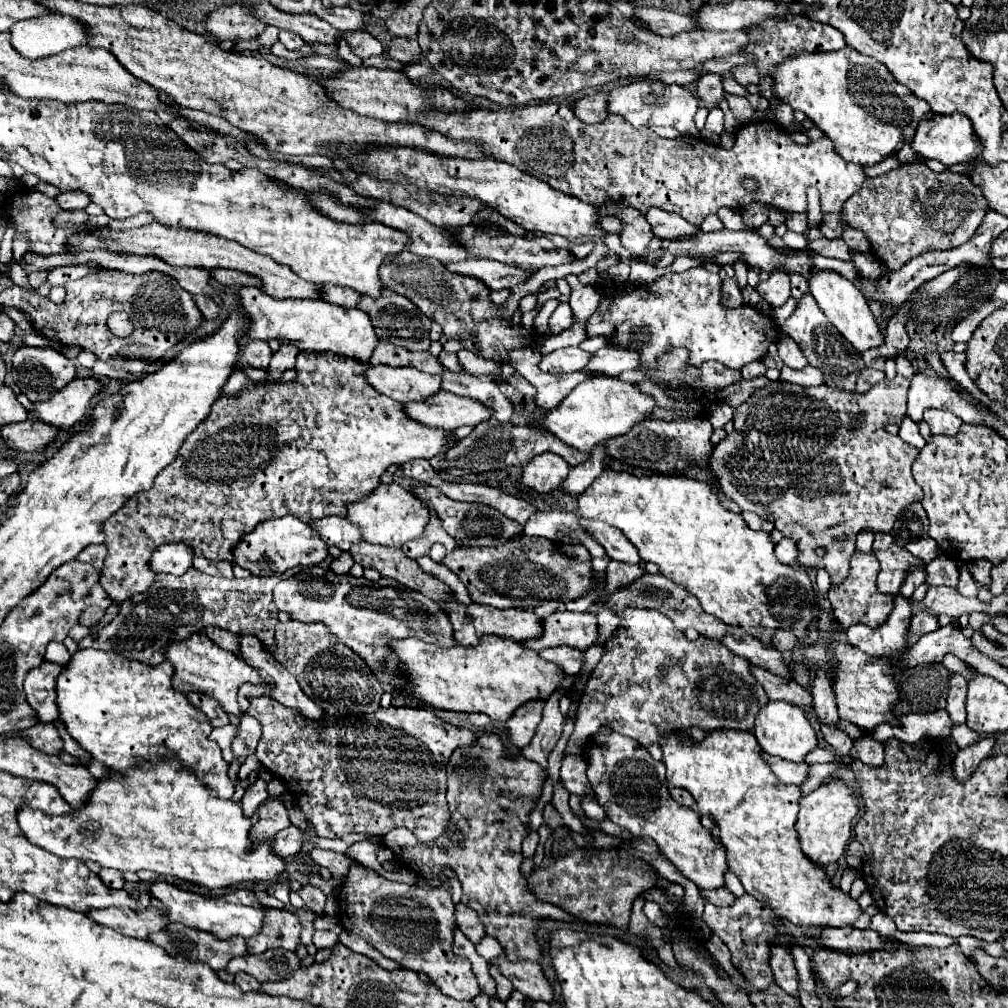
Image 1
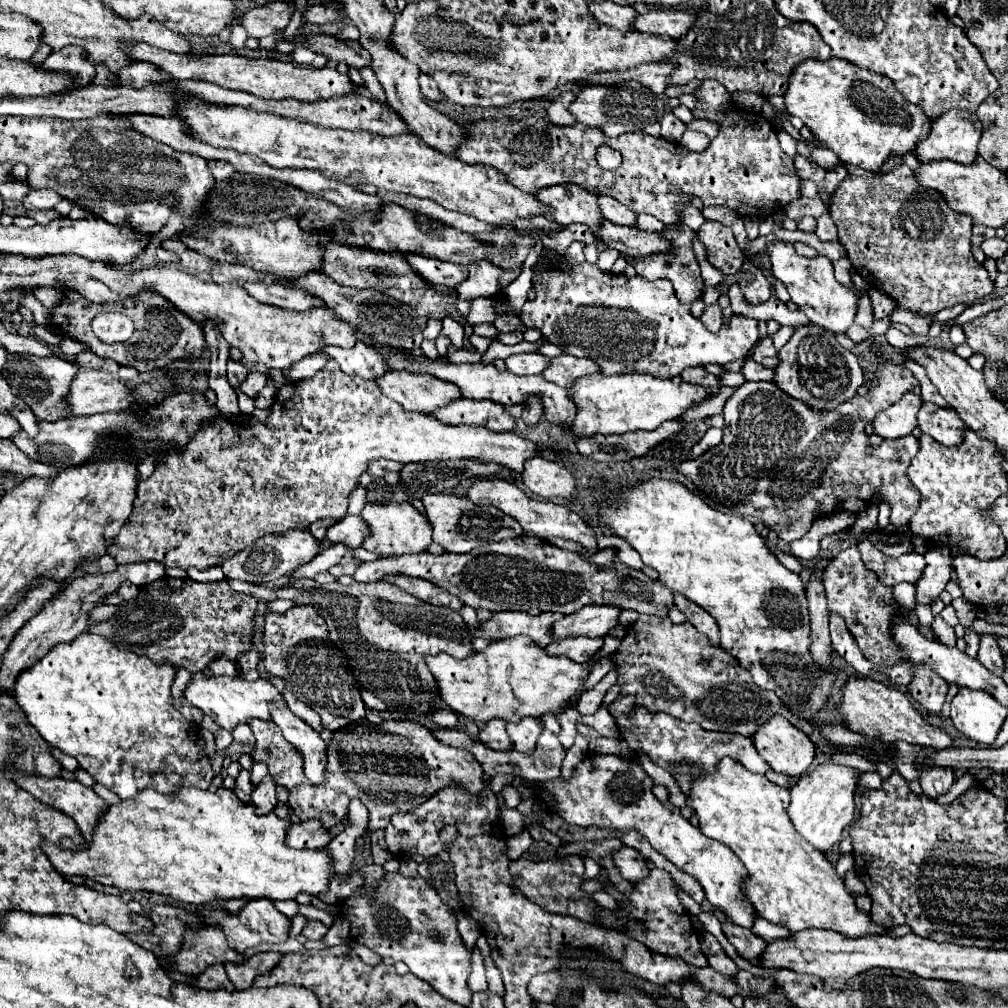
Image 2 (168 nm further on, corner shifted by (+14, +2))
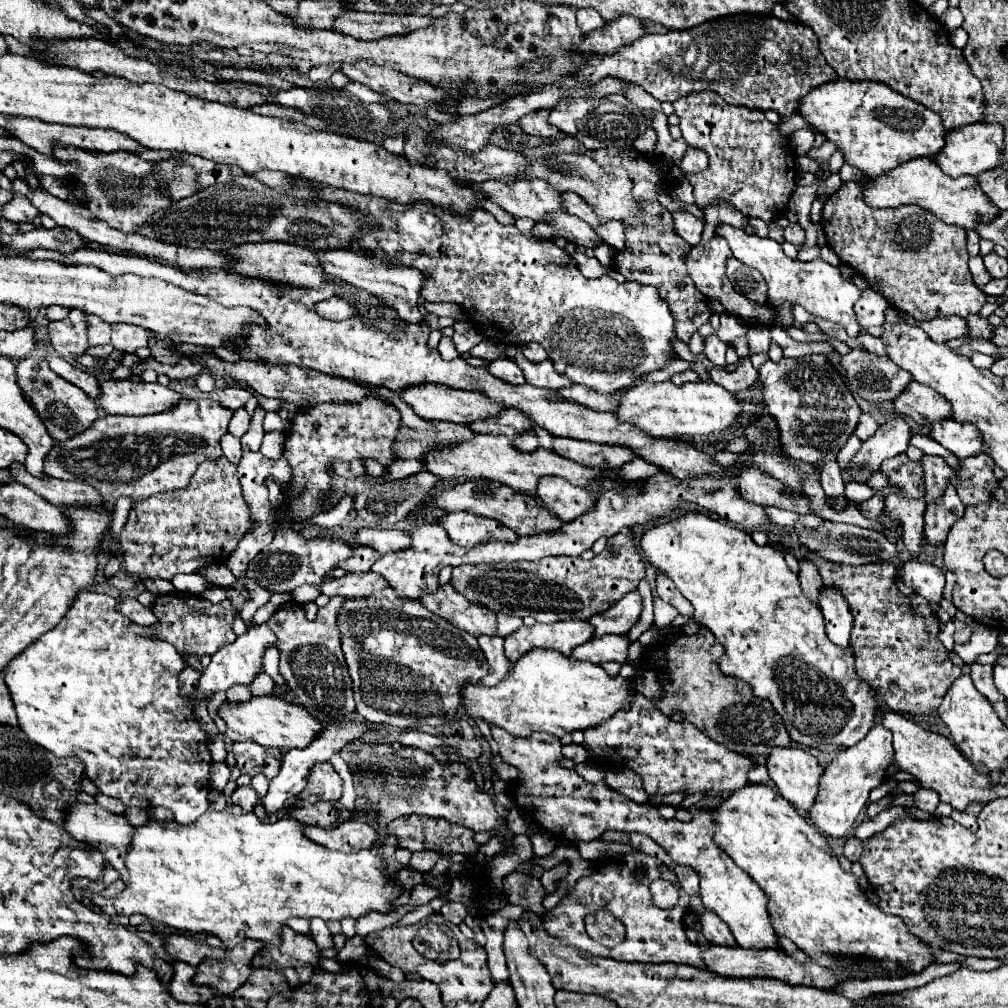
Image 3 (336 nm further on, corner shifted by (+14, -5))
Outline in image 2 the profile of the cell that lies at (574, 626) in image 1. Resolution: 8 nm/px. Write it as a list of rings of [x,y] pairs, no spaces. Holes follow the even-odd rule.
[[[594,604],[588,608],[582,608],[580,612],[574,612],[572,616],[564,616],[560,622],[556,622],[556,640],[562,636],[588,636],[598,638],[610,634],[618,626],[620,608],[608,606],[608,604]]]

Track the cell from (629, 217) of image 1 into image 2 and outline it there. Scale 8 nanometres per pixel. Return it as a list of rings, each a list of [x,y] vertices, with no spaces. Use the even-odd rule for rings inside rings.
[[[556,184],[538,190],[534,196],[538,202],[550,208],[550,212],[544,216],[562,226],[578,222],[596,232],[596,222],[604,220],[598,212],[596,196],[592,192],[584,192],[584,188],[576,188],[576,184]]]

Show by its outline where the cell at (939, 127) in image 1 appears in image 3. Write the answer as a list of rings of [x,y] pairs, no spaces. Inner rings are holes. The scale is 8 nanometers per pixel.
[[[970,123],[968,127],[958,127],[956,131],[946,133],[946,145],[934,155],[934,161],[938,167],[950,175],[950,177],[962,177],[962,175],[978,175],[980,171],[988,171],[998,167],[1000,151],[1004,147],[1004,131],[1002,127],[996,127],[996,123]]]

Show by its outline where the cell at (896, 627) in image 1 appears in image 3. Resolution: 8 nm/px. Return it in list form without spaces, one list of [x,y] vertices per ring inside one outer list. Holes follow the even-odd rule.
[[[822,589],[820,595],[820,611],[826,621],[826,633],[832,643],[842,649],[848,649],[850,629],[852,629],[852,615],[848,603],[836,589]]]

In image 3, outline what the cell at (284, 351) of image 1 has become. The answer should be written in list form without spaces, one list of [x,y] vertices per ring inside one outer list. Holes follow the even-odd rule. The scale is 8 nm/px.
[[[240,407],[240,409],[234,411],[230,431],[234,431],[236,437],[242,437],[246,433],[246,429],[248,429],[248,423],[250,423],[250,413],[244,407]]]

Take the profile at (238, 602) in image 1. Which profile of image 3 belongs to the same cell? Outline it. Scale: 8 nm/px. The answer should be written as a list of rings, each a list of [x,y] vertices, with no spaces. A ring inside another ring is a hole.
[[[172,591],[166,595],[158,595],[152,603],[152,611],[158,617],[158,623],[152,625],[154,635],[150,639],[160,639],[160,641],[172,643],[184,659],[188,659],[188,657],[202,659],[204,655],[212,657],[220,647],[236,641],[232,623],[236,619],[238,609],[234,607],[234,603],[230,599],[226,599],[222,603],[210,603],[208,599],[192,595],[192,593]]]

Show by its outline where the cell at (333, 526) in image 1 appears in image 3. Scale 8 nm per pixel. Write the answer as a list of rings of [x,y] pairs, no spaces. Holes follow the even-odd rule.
[[[360,529],[354,533],[354,539],[358,545],[366,545],[376,549],[380,555],[396,549],[410,547],[410,539],[404,531],[394,531],[394,529]]]

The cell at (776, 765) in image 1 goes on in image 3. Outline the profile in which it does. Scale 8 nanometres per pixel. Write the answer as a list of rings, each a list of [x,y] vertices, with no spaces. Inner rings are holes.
[[[636,693],[628,711],[620,711],[620,715],[612,715],[608,723],[584,731],[584,745],[592,749],[598,759],[616,759],[620,765],[636,771],[642,777],[648,795],[676,791],[684,791],[686,795],[700,791],[734,791],[744,787],[748,783],[748,773],[758,767],[750,757],[728,751],[722,743],[708,739],[702,731],[692,727],[692,723],[678,723],[662,715],[642,693]]]

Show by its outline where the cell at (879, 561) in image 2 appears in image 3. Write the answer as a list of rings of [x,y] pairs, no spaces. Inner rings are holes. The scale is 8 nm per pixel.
[[[910,559],[902,565],[900,575],[896,579],[902,579],[902,583],[910,589],[914,589],[918,595],[922,595],[928,601],[940,601],[942,589],[944,589],[944,573],[926,561]]]

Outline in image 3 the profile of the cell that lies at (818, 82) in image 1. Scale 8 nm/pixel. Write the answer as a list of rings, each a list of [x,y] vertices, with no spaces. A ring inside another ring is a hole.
[[[832,79],[832,83],[822,83],[814,87],[802,101],[800,101],[800,115],[808,121],[810,129],[826,135],[828,141],[842,151],[844,161],[856,169],[860,169],[868,177],[882,175],[884,171],[892,171],[900,163],[916,157],[932,157],[944,147],[944,127],[940,117],[926,109],[924,105],[914,103],[912,99],[892,91],[888,85],[878,81],[846,81],[846,79]]]

